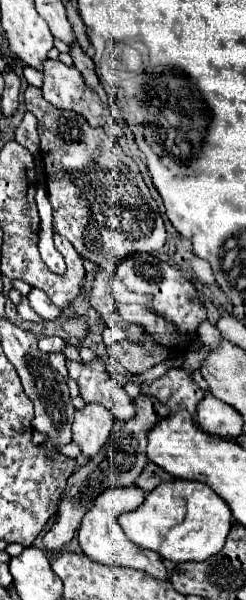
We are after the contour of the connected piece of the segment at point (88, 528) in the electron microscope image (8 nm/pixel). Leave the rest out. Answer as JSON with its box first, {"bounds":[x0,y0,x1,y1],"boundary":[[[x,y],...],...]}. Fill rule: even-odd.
{"bounds":[79,486,167,580],"boundary":[[[129,486],[129,488],[111,488],[107,492],[103,492],[93,508],[83,516],[81,520],[81,526],[79,526],[79,544],[81,544],[81,550],[85,556],[89,556],[93,562],[99,562],[99,564],[113,564],[113,566],[121,566],[121,568],[137,568],[157,580],[167,580],[167,570],[163,566],[163,558],[153,552],[153,550],[145,550],[133,542],[129,542],[125,538],[125,532],[121,530],[121,524],[119,524],[119,516],[125,514],[125,512],[131,512],[135,510],[137,506],[141,506],[141,502],[145,500],[143,496],[143,490],[137,488],[137,486]]]}

